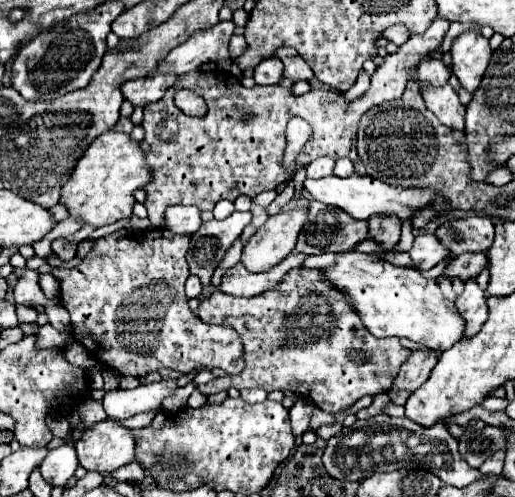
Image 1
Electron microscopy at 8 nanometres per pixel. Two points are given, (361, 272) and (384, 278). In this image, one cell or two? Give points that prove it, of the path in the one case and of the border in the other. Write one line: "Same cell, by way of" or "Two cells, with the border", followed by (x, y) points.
Same cell, by way of (371, 280)

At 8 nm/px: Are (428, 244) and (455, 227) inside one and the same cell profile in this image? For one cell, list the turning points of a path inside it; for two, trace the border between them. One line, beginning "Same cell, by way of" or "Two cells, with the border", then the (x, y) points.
Two cells, with the border (432, 231), (449, 250), (452, 250), (454, 256)

